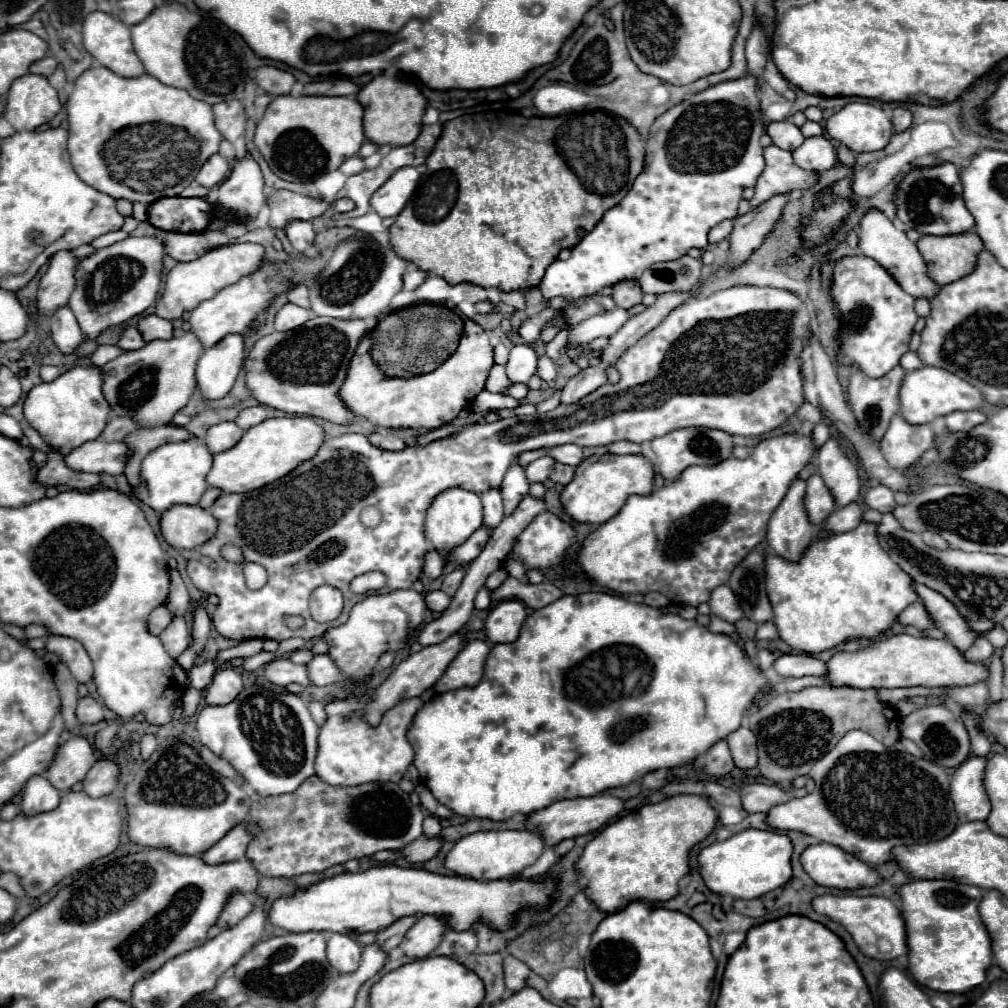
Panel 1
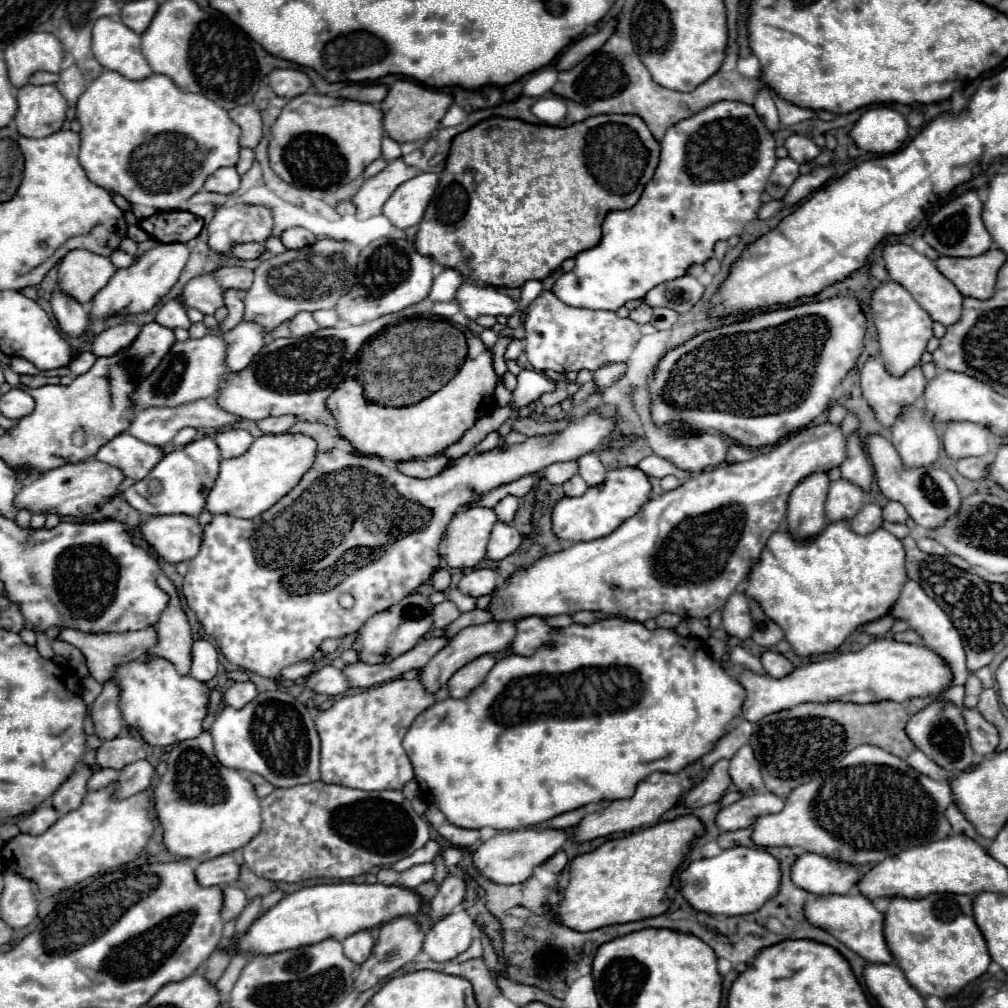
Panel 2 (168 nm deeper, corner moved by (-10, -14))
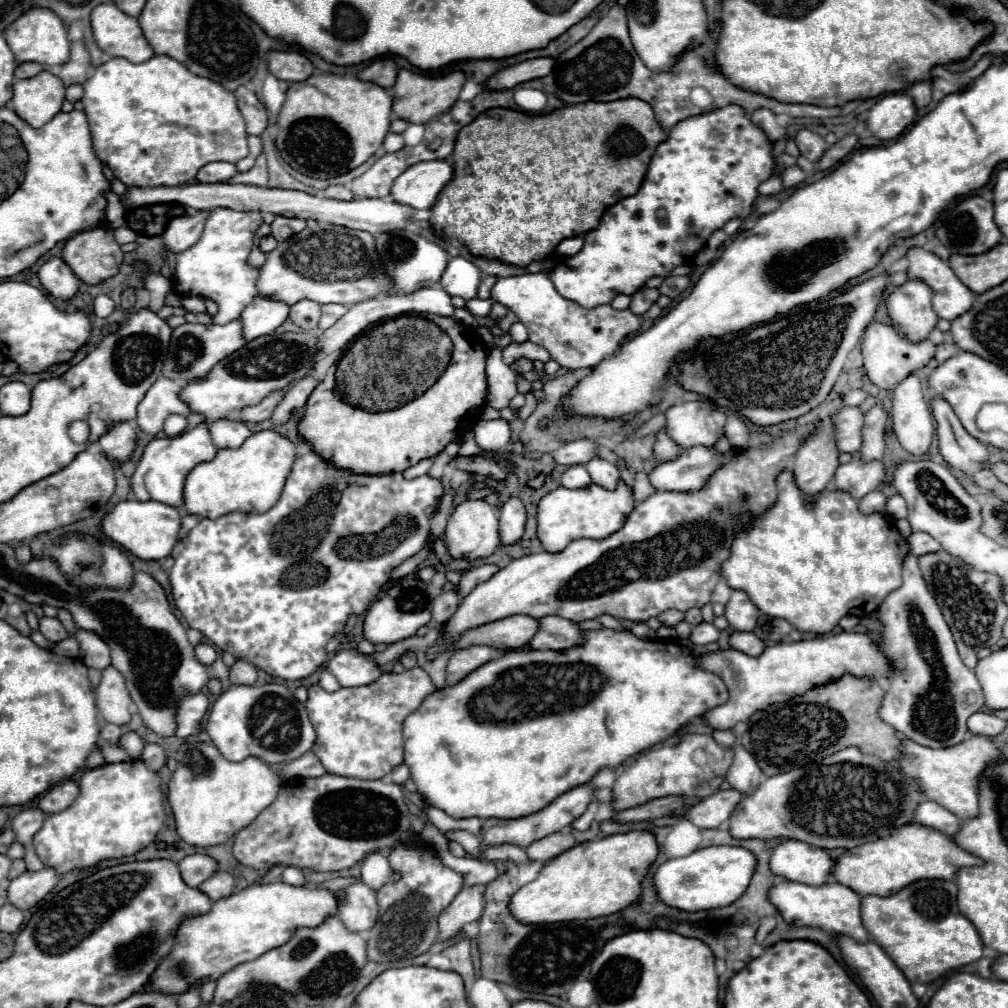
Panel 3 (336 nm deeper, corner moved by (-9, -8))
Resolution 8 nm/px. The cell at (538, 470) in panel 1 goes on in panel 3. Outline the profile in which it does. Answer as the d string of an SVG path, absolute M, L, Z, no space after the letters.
M589 438L573 440L563 444L559 450L553 452L553 460L561 466L577 466L585 464L595 456L595 442Z

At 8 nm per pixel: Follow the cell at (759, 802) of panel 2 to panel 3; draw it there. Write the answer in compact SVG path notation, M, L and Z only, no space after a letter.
M719 790L717 794L703 798L693 806L693 824L699 828L719 828L729 820L733 808L741 802L741 792L737 790Z

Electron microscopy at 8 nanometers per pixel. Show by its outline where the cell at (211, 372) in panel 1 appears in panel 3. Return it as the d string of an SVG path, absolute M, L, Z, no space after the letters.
M257 296L239 316L241 334L247 342L259 336L267 336L287 320L287 314L289 314L287 304L277 302L273 298Z

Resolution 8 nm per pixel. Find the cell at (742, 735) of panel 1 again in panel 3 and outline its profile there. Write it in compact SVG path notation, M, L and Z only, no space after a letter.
M737 742L733 746L733 764L727 772L727 782L741 794L751 794L761 784L761 778L761 768L753 760L753 756L745 752L745 748L741 748L741 744Z

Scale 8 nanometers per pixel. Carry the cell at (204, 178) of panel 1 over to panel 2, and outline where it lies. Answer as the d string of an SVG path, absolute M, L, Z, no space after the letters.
M218 168L204 182L204 190L208 190L208 192L232 194L238 188L240 188L240 174L236 172L236 168Z

